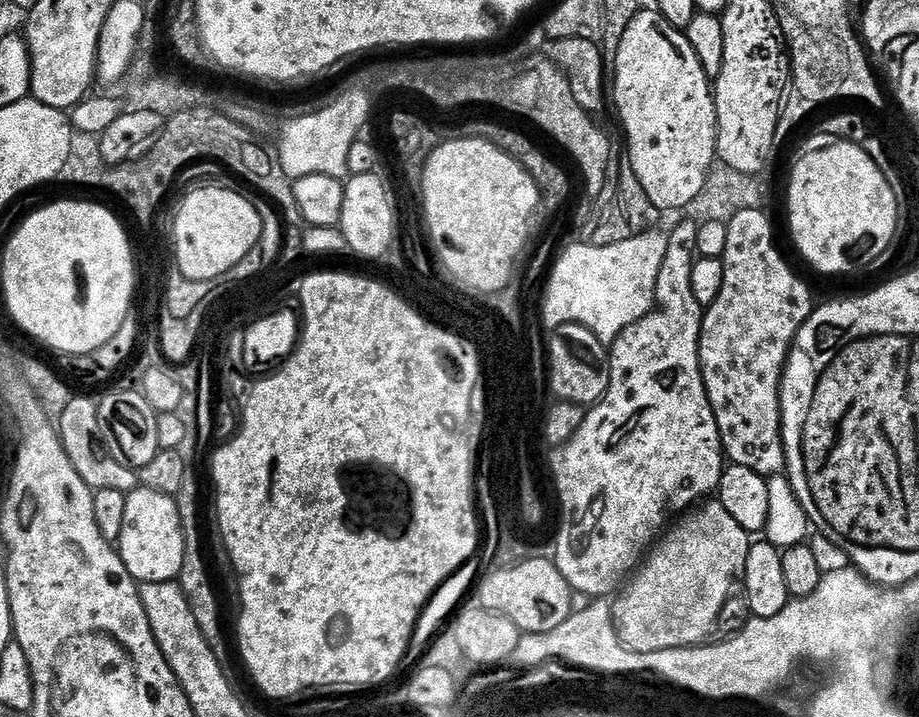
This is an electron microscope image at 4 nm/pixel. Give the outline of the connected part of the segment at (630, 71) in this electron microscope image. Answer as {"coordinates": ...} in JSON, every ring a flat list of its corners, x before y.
{"coordinates":[[637,11,626,26,622,38,616,41,616,57,610,60,610,104,616,107,624,140,628,143,628,164,632,167,632,176,641,184,650,204,661,210,687,209,704,189,709,171,718,160,713,89,699,60,691,54,684,57,668,35,670,29,659,12]]}

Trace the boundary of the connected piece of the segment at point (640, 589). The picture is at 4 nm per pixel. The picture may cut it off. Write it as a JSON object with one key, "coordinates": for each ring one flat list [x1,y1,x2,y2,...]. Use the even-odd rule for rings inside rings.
{"coordinates":[[719,502,708,503,689,511,679,521,681,524,676,529,673,527,663,533,659,543,643,557,642,563,635,569,623,591,611,601,613,604,610,604,610,619,616,637,631,652,691,648,707,641,711,637,708,635,711,634,716,619,723,614,724,607,732,596,732,587,735,584,737,587,746,564,749,537,742,530,742,526,738,526,738,522,734,522,734,518,726,514]]}

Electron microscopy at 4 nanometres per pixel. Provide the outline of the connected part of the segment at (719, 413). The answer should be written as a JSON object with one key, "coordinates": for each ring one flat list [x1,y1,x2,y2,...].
{"coordinates":[[747,208,727,221,722,257,722,288,718,298,703,309,700,322,700,373,720,431,724,455,732,464,746,466,765,478,784,472,784,443,780,429,780,383,798,330,814,307,812,292,792,273,776,249,772,224,760,208]]}

